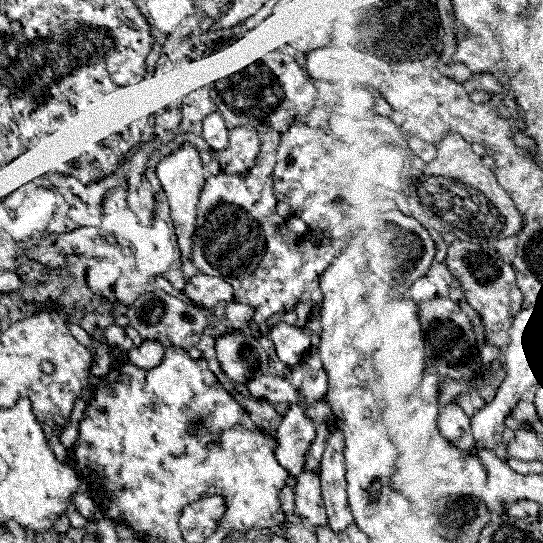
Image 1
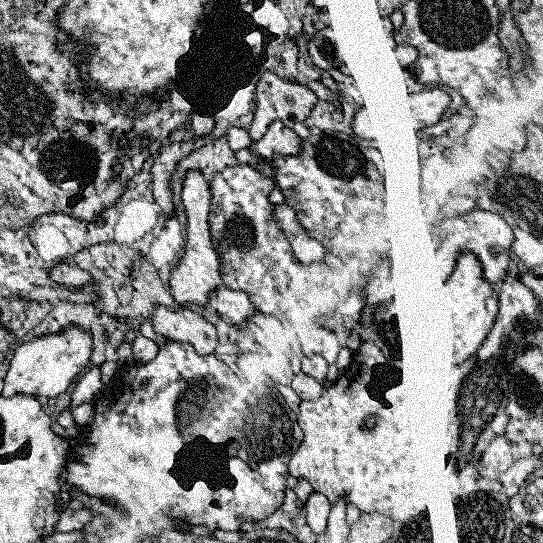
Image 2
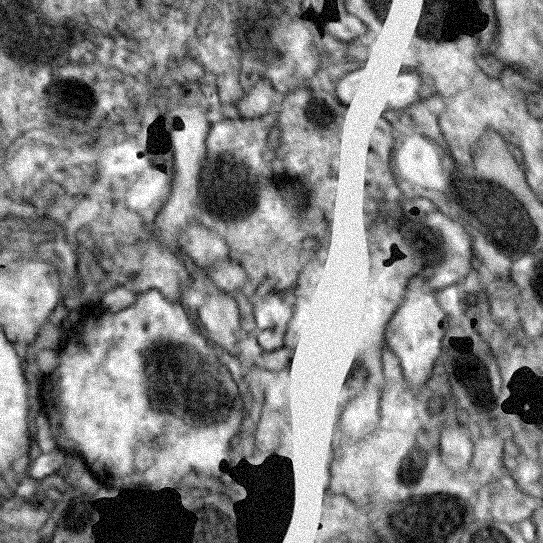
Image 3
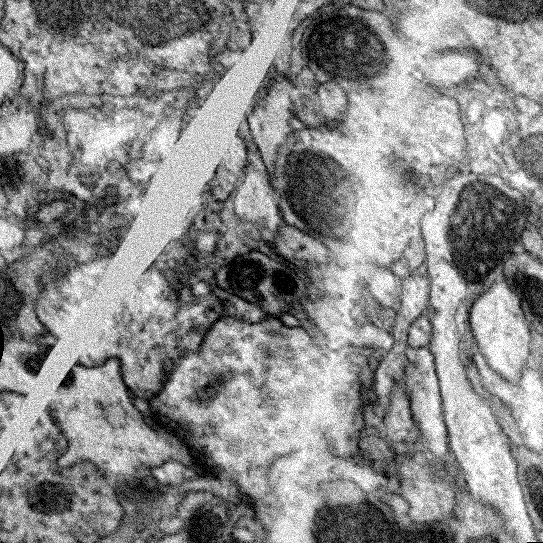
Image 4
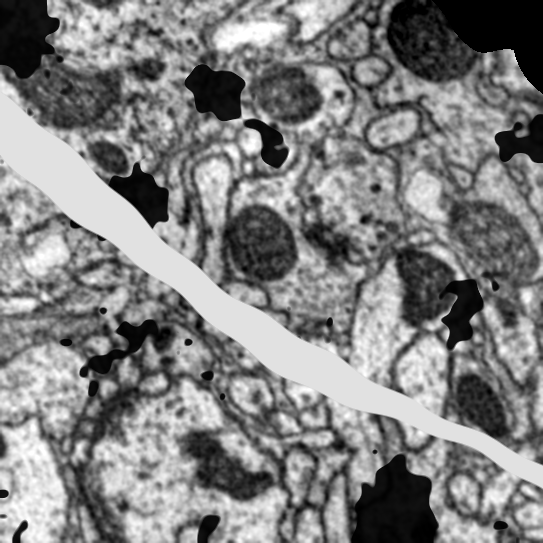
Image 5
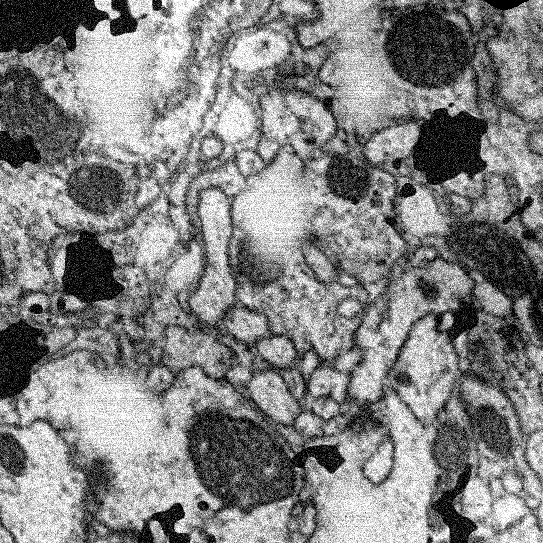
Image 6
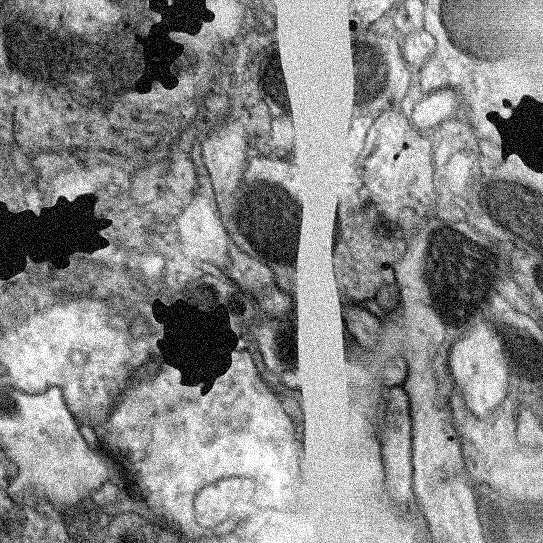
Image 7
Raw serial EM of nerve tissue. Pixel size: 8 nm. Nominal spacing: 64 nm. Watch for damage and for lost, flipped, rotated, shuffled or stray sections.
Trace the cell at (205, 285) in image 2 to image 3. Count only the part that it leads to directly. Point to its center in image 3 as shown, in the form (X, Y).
(190, 128)

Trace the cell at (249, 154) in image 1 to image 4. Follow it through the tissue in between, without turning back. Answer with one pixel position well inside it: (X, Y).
(330, 100)

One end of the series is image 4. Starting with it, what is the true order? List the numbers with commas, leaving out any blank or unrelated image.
4, 7, 1, 5, 3, 6, 2

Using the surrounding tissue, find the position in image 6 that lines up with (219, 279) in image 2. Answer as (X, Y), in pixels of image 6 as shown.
(239, 306)

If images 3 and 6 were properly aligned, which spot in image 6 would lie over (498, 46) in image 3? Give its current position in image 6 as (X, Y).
(495, 89)

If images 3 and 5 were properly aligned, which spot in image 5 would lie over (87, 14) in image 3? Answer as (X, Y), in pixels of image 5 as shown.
(111, 82)

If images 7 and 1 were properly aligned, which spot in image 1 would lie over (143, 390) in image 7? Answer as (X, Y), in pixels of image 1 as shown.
(107, 401)

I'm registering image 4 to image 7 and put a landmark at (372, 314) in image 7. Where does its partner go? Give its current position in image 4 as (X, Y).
(396, 276)

